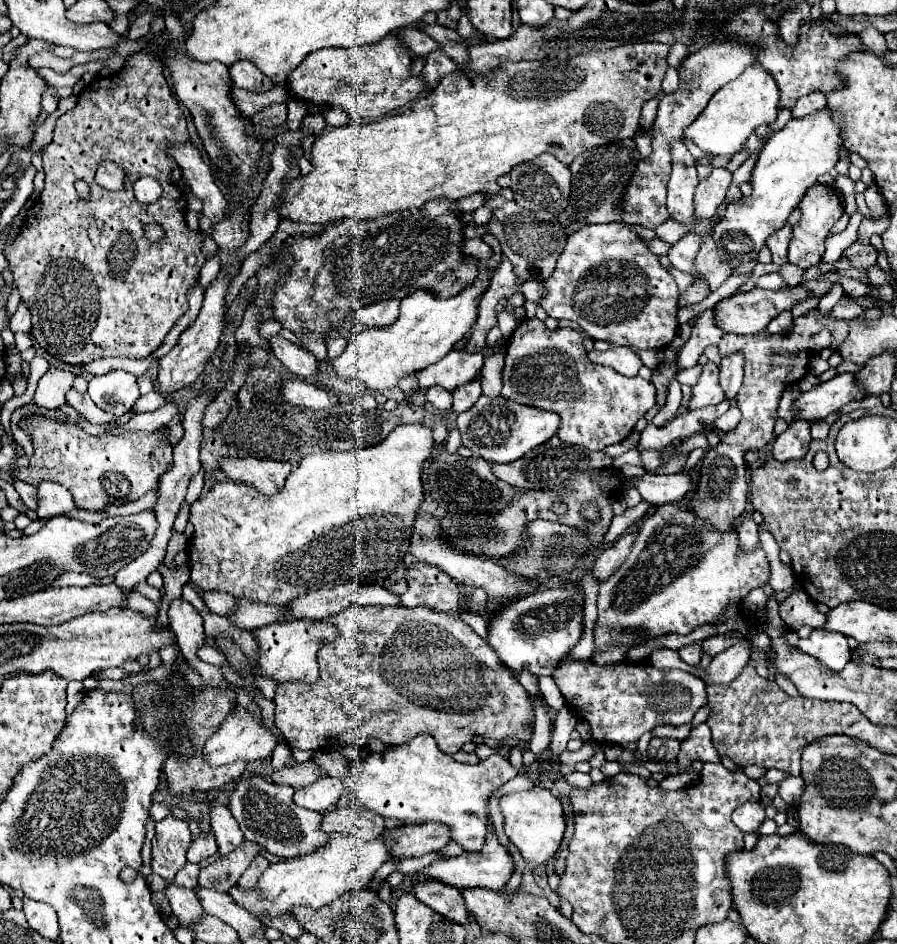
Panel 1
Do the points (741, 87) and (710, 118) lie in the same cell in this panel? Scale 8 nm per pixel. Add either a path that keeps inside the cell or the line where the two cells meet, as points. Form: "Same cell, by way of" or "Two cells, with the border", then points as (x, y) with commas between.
Same cell, by way of (727, 107)

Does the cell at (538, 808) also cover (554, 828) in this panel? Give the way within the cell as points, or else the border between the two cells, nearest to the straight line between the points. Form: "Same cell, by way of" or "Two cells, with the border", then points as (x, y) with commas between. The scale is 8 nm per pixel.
Same cell, by way of (546, 819)

